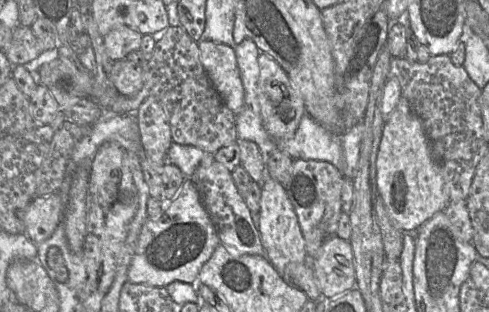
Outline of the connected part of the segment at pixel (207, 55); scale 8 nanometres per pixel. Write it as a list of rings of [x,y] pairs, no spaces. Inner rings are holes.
[[[209,40],[199,43],[202,65],[219,96],[236,115],[244,105],[244,87],[234,50]]]

